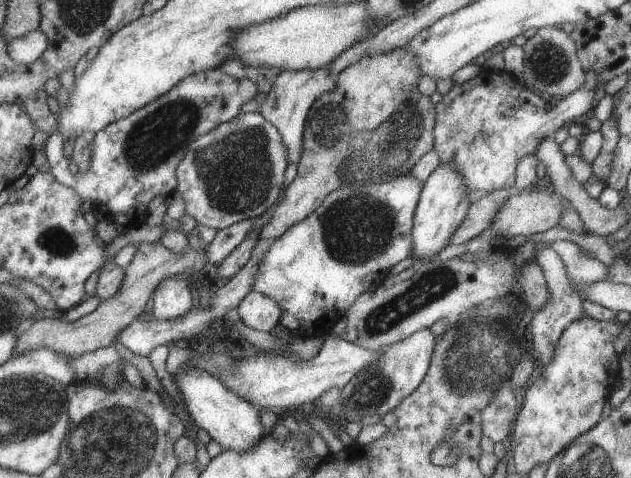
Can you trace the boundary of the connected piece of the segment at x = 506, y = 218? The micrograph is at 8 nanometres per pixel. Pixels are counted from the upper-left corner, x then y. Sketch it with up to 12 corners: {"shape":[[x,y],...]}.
{"shape":[[514,191],[488,228],[506,237],[558,224],[562,199]]}

